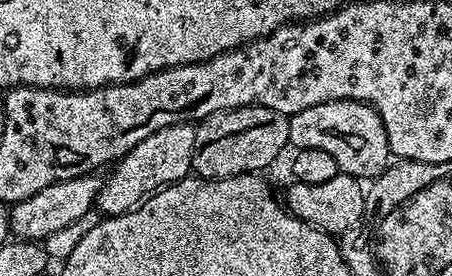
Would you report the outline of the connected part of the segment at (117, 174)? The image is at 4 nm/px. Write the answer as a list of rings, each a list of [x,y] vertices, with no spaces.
[[[178,123],[157,129],[157,133],[145,137],[145,141],[141,141],[110,168],[111,176],[103,179],[103,188],[95,199],[98,214],[110,217],[133,213],[150,195],[157,194],[170,183],[188,178],[192,174],[194,136],[195,127],[192,124]]]

